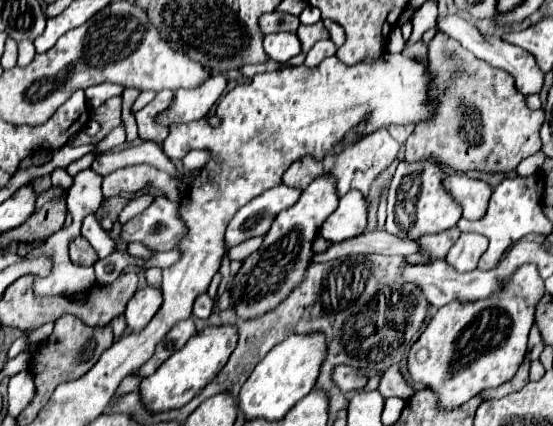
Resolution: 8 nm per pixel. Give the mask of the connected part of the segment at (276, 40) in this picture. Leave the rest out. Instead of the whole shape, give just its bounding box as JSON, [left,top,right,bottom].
[264,33,300,63]

